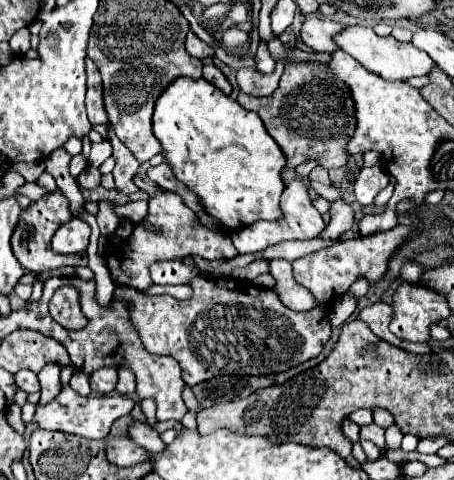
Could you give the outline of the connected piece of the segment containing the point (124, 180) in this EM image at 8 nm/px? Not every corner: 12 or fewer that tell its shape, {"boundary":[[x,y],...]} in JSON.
{"boundary":[[110,128],[116,166],[112,176],[122,194],[138,192],[132,176],[138,170],[134,154],[122,146]]}

